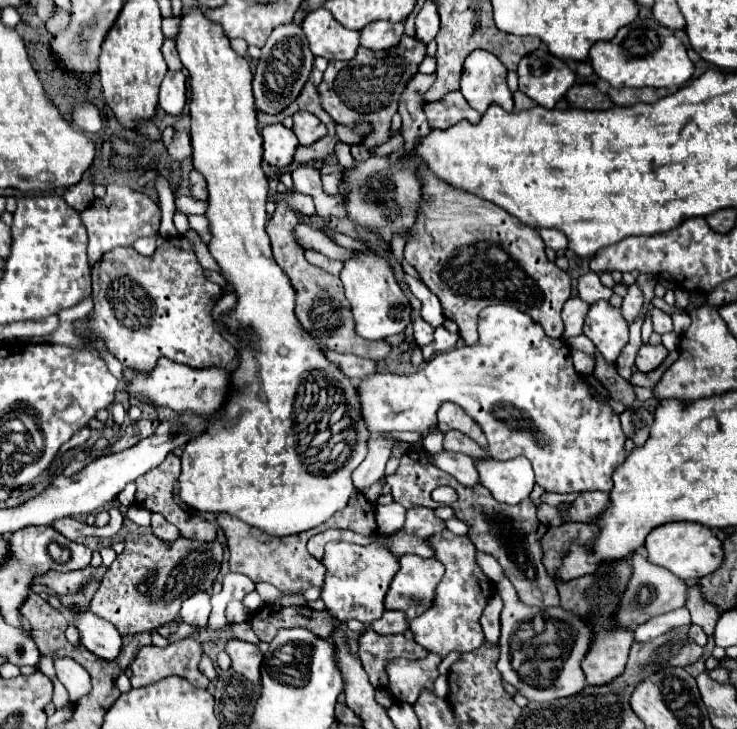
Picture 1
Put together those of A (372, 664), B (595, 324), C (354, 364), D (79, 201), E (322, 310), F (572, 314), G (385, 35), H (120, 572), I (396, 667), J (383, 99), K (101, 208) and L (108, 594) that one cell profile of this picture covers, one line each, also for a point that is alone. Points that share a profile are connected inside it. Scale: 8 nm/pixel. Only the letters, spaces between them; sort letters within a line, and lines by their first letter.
A
B
C
D
E
F
G
H L
I
J
K

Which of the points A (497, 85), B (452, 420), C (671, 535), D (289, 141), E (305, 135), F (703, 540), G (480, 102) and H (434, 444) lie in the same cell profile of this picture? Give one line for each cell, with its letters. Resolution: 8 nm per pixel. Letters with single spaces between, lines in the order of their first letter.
A G
B
C F
D
E
H

